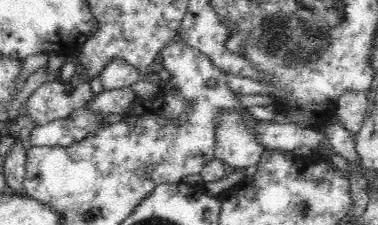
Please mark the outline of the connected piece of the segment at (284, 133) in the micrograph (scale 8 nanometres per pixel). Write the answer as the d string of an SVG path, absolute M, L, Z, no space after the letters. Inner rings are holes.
M272 120L260 122L253 127L253 134L265 150L292 152L300 147L307 147L312 150L324 147L332 150L330 142L327 146L324 146L324 142L321 142L326 136L321 128L306 128L294 124L294 122L285 124L272 122Z

